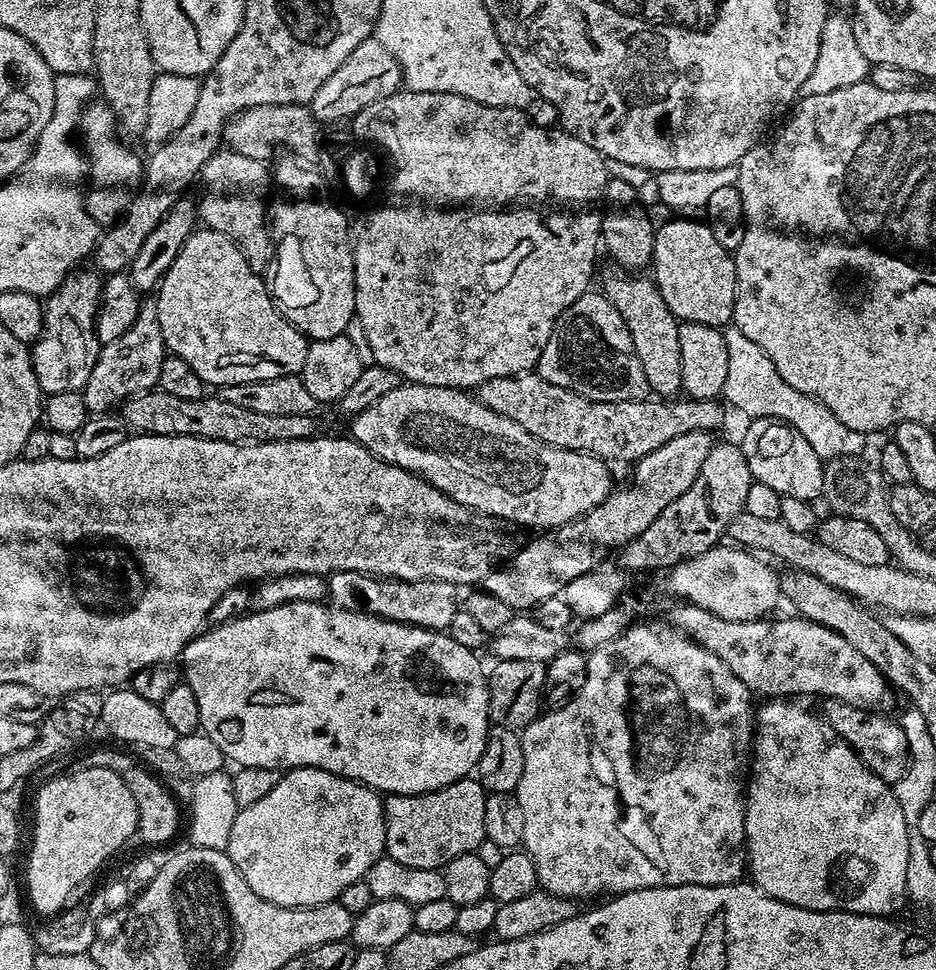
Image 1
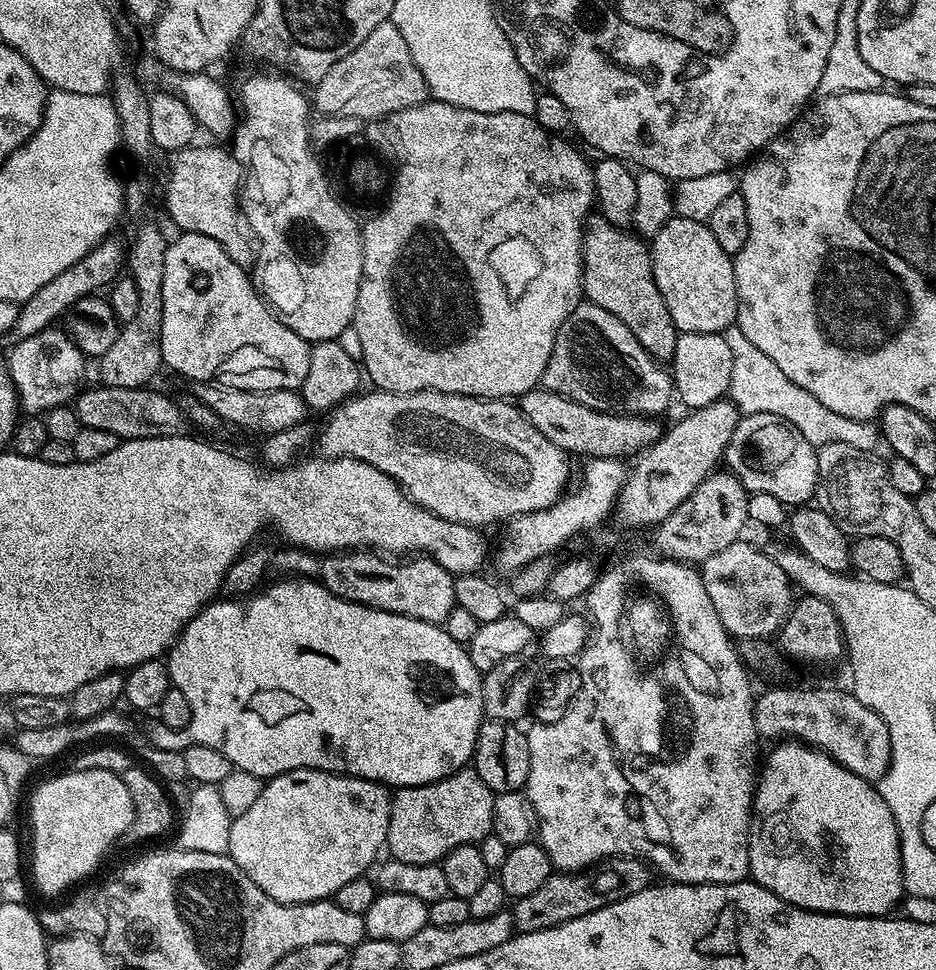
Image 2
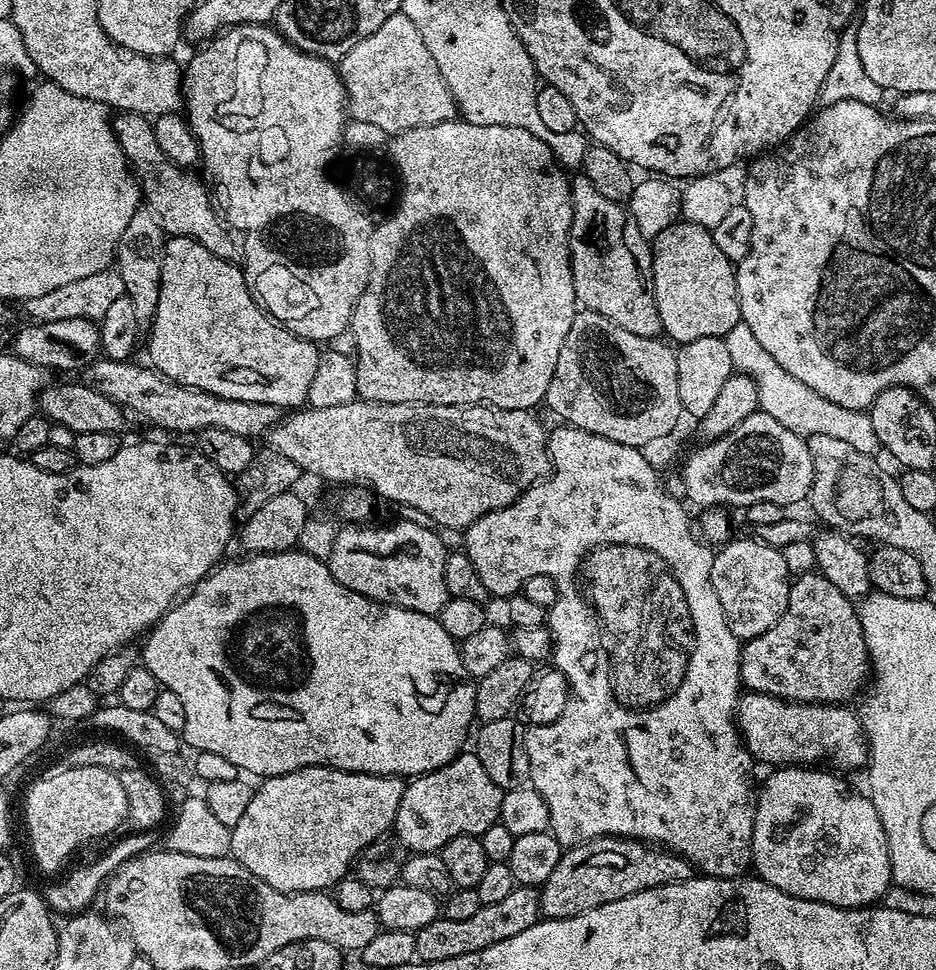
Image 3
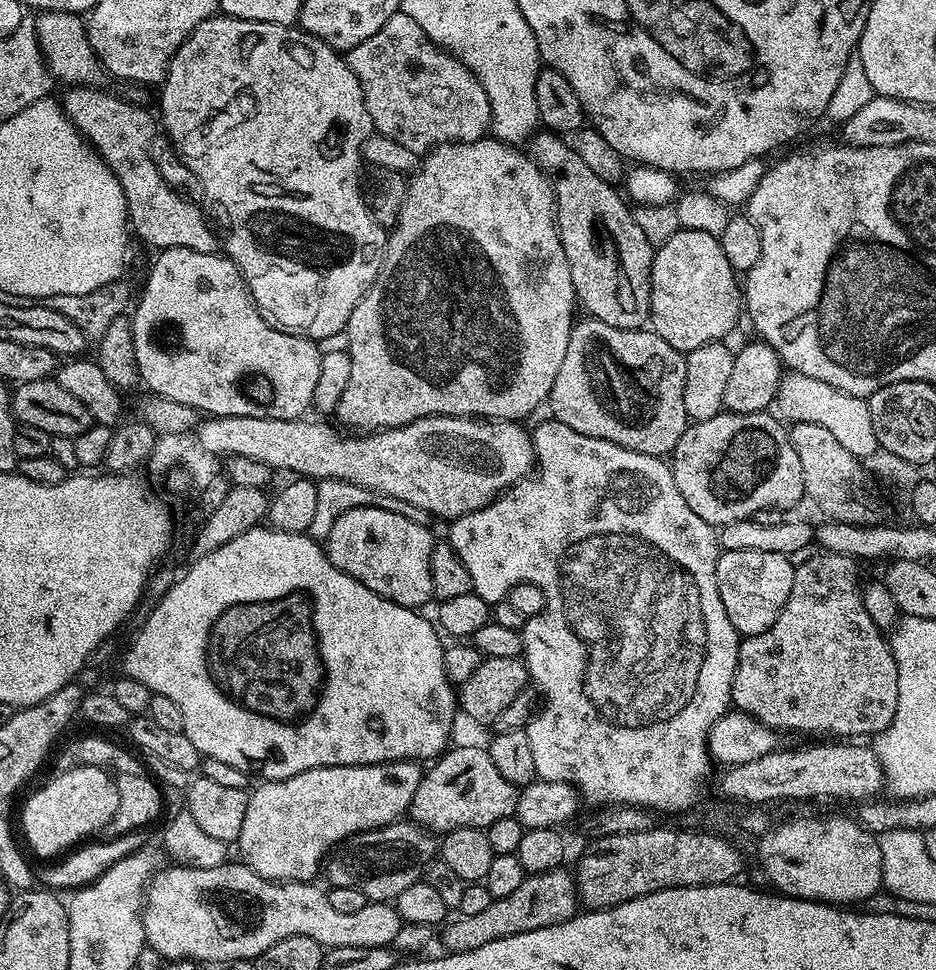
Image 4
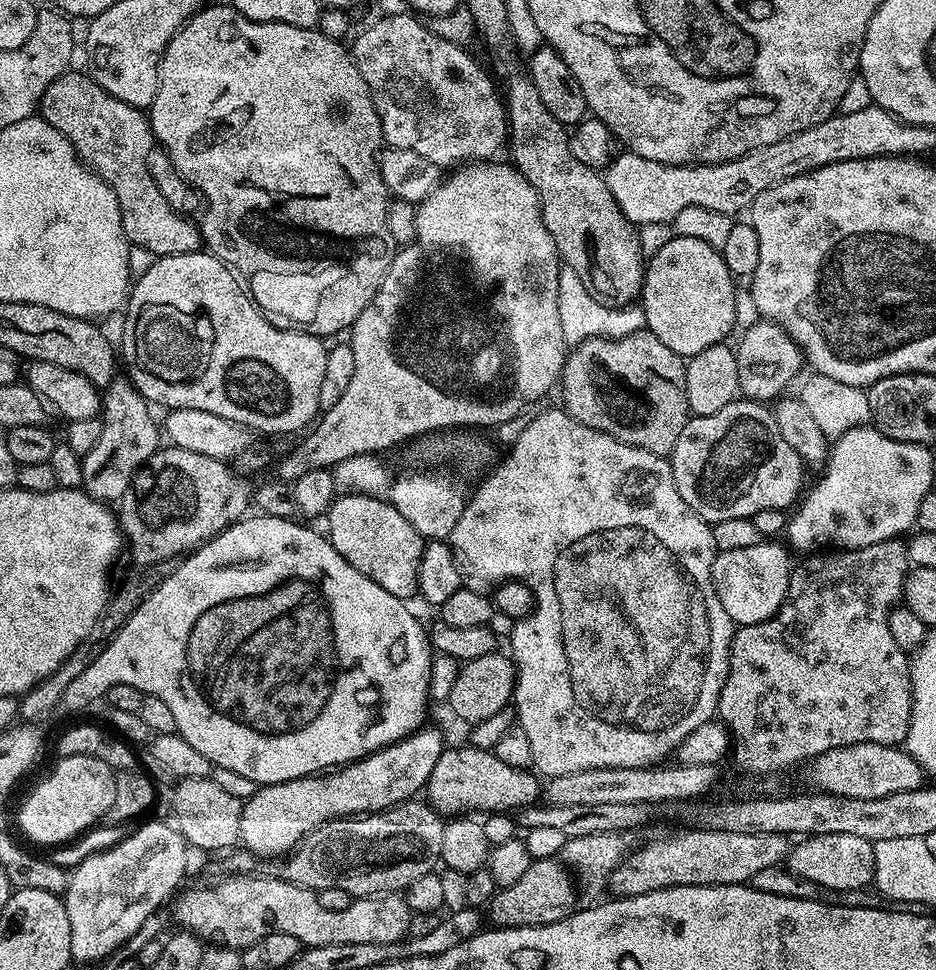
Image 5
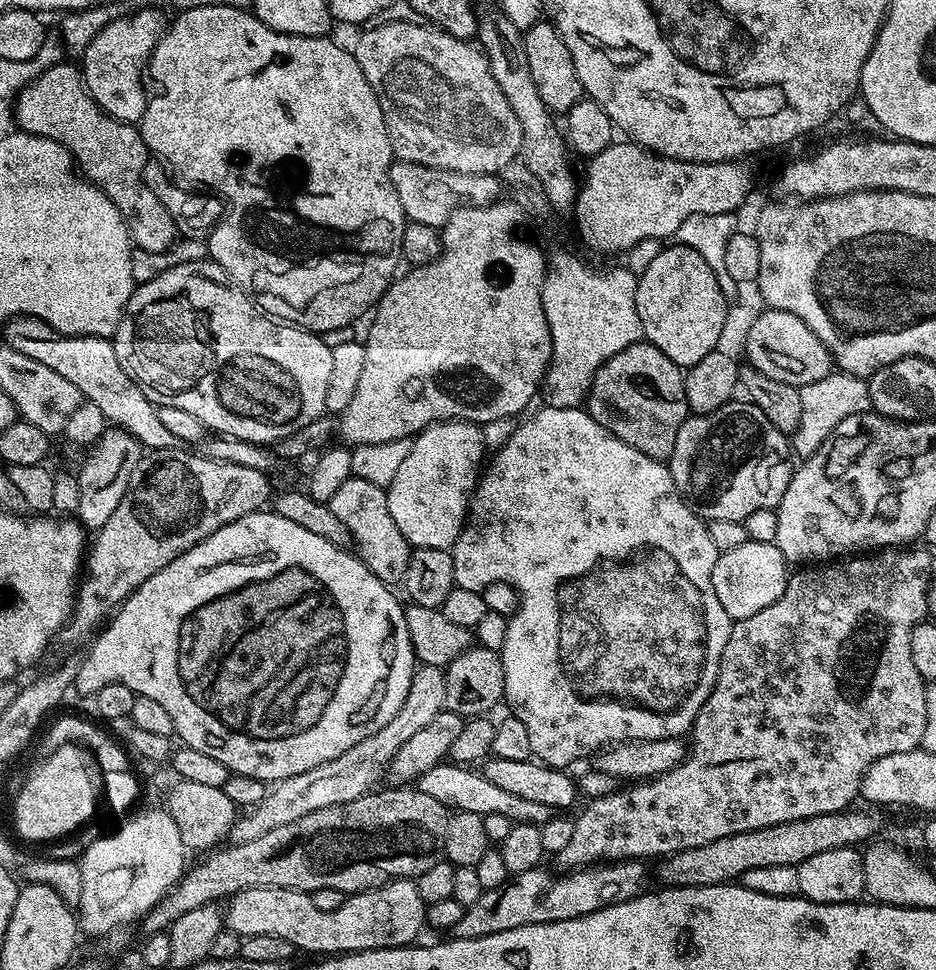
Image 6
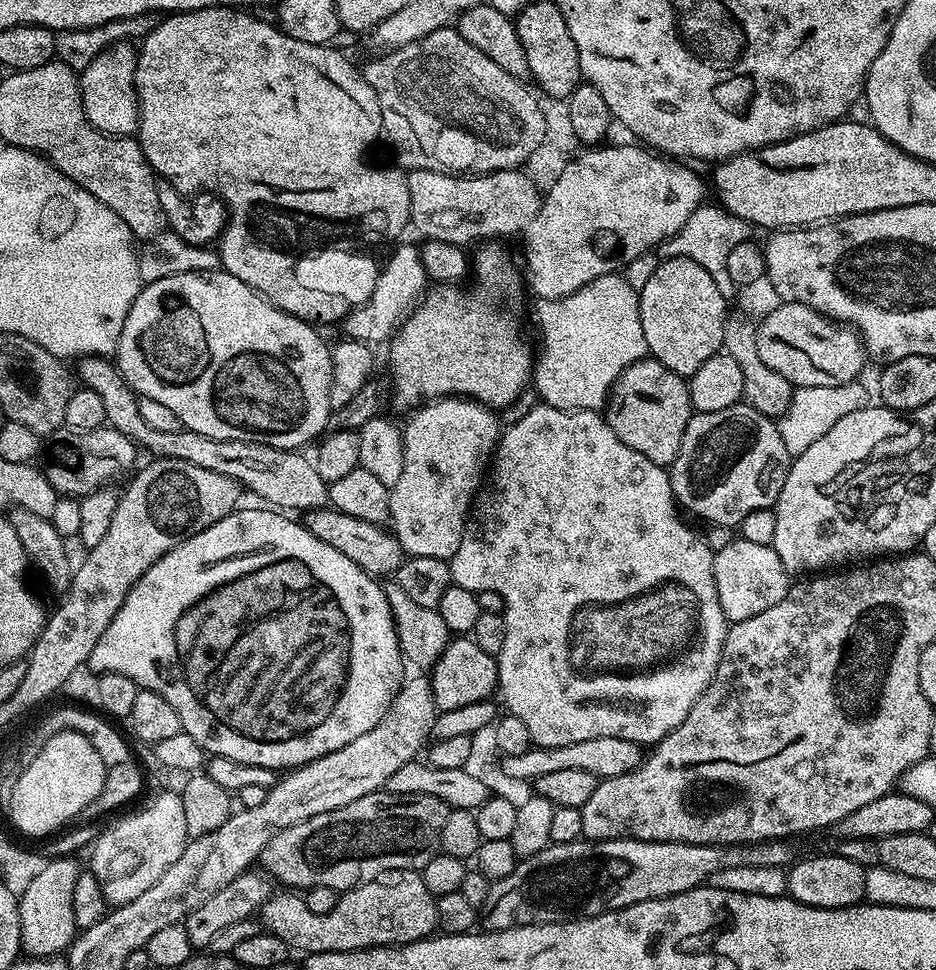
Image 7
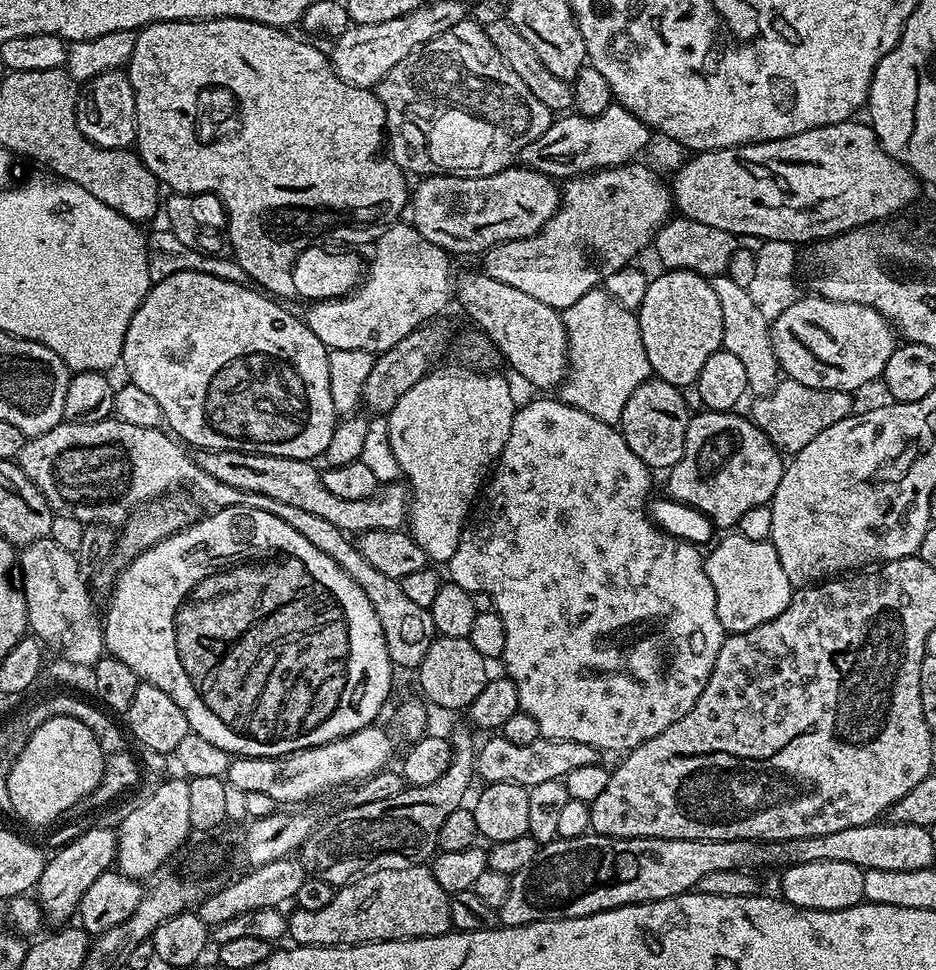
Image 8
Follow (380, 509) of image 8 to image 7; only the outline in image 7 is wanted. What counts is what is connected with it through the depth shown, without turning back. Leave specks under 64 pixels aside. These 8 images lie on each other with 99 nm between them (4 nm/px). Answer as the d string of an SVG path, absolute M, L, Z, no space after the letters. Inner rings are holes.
M85 356L79 364L80 376L84 379L81 380L83 387L92 388L102 397L108 419L107 427L126 434L143 449L149 448L153 457L191 462L193 466L202 466L202 470L214 470L214 474L224 474L226 478L234 478L239 482L241 489L248 491L249 488L260 499L257 501L276 510L305 514L328 504L328 483L318 478L315 463L309 457L307 460L303 456L305 454L303 451L237 440L206 438L206 434L194 434L187 430L162 434L162 430L153 430L138 414L139 399L111 359L102 356Z

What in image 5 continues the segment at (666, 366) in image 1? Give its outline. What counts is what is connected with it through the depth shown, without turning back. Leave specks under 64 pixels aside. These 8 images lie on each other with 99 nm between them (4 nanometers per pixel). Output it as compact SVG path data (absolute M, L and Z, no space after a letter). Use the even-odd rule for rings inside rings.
M523 71L516 72L508 80L508 96L506 92L506 115L510 144L512 140L511 163L534 186L540 194L540 209L546 222L546 230L550 230L550 238L554 238L556 248L560 252L561 261L572 268L575 274L585 283L589 291L606 305L631 305L644 291L644 269L646 257L639 244L637 225L631 224L614 202L610 194L607 179L597 169L586 166L586 162L578 162L568 145L569 129L542 106L542 98L538 98L538 90L534 90L534 82Z

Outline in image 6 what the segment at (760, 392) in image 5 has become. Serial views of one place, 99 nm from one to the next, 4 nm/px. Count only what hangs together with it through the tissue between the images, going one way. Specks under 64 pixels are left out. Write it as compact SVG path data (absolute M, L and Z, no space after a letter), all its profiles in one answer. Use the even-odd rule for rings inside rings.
M777 308L764 310L749 326L744 336L744 352L748 355L747 363L754 370L766 374L766 378L774 378L774 382L799 386L826 378L834 370L832 355L826 346L822 346L818 334L814 334L802 318Z

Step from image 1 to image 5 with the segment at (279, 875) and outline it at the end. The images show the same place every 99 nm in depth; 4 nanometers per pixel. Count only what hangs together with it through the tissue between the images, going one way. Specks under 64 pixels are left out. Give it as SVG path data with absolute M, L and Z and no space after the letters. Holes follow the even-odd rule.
M421 727L412 735L404 737L403 740L380 748L377 752L371 752L368 756L363 756L360 760L347 764L323 778L313 774L303 776L300 780L287 780L281 784L266 784L257 787L256 793L250 799L243 801L240 834L243 847L257 858L280 855L283 857L285 854L291 853L309 832L328 820L381 812L413 799L419 793L416 792L419 788L420 791L427 789L430 774L434 774L434 766L446 747L443 734L436 728L428 727Z

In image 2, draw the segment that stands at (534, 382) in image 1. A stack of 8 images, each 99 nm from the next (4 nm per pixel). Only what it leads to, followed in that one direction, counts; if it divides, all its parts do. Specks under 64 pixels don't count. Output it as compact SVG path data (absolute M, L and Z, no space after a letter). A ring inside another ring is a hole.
M543 386L531 388L519 397L518 407L520 412L554 446L573 457L583 458L617 458L635 457L645 448L660 439L662 435L661 421L646 416L626 416L619 412L599 412L590 406L582 406L570 398L557 392L550 392Z

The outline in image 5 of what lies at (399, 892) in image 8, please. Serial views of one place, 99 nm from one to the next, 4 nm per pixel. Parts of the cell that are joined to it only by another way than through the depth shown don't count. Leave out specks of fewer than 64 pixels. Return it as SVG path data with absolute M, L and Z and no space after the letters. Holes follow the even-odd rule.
M228 874L201 892L181 891L175 899L176 920L181 929L212 946L249 948L266 934L290 934L302 946L326 946L330 942L398 942L408 936L414 913L400 894L353 899L346 910L326 910L316 892L291 880L261 874Z

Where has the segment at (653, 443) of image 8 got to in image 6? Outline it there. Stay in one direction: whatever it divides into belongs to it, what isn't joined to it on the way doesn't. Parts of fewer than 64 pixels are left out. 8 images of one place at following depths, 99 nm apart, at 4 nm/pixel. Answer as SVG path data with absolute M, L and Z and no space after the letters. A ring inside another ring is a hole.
M647 342L626 346L594 374L586 399L586 410L619 440L642 450L655 460L667 461L674 450L674 438L690 413L686 402L684 372L662 350Z

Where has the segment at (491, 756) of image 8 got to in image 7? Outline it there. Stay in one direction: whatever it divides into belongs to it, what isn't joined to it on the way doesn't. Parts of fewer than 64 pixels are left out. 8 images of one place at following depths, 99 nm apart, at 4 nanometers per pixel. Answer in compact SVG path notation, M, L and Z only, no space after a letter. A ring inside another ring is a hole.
M586 738L586 742L570 742L570 746L553 748L534 746L526 750L526 754L510 754L499 762L501 770L510 779L535 782L538 778L542 778L542 774L554 774L557 770L586 770L586 774L594 774L600 780L618 778L618 774L626 774L637 768L641 759L641 745L630 742L626 738Z

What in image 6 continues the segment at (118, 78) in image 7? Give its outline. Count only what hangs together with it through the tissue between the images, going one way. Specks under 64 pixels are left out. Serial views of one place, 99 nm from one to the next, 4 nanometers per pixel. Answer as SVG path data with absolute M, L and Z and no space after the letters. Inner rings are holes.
M159 8L129 11L112 21L86 46L82 61L84 84L106 114L127 124L139 125L148 108L149 89L144 89L148 60L156 43L164 36L165 13Z

